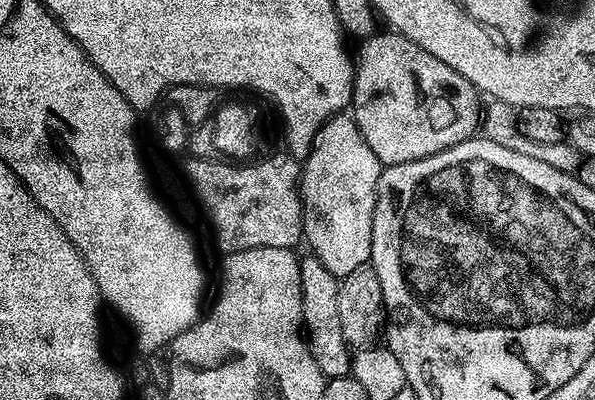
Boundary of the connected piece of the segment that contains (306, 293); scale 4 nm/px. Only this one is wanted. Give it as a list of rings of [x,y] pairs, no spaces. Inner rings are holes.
[[[306,254],[300,260],[301,268],[301,321],[303,335],[309,345],[311,357],[315,357],[315,365],[325,374],[326,380],[338,379],[351,371],[351,347],[345,343],[343,330],[340,329],[338,314],[339,279],[313,254]]]

